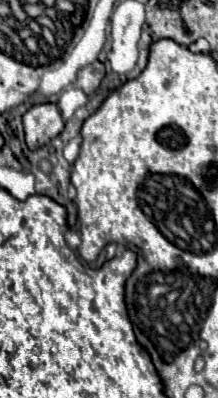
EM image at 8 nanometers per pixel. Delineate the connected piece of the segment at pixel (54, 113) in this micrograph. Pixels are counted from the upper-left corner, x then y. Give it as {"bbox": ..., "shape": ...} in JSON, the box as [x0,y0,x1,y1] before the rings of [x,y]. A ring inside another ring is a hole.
{"bbox":[24,102,64,150],"shape":[[[44,102],[34,104],[24,114],[24,132],[26,132],[26,144],[30,150],[44,146],[48,140],[58,136],[64,130],[64,120],[56,104]]]}

